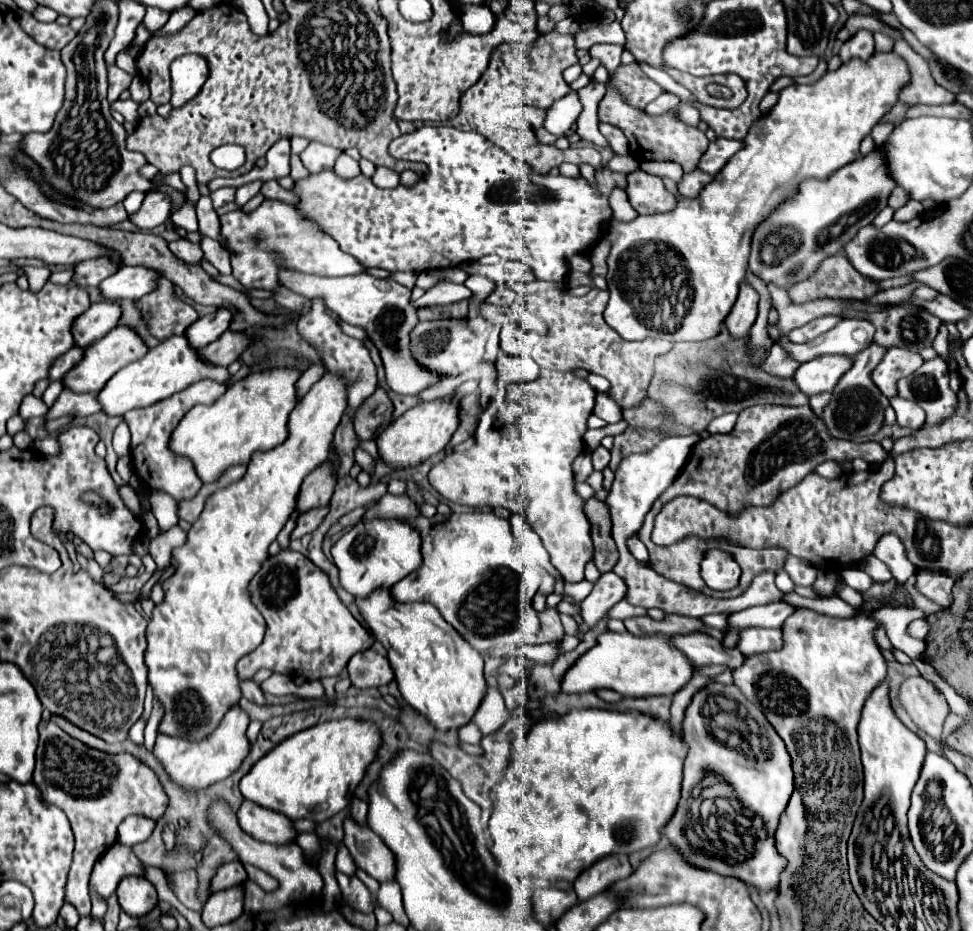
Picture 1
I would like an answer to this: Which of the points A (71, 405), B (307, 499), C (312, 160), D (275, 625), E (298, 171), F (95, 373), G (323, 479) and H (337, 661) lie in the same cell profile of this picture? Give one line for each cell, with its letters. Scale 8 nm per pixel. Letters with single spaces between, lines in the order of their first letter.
A
B G
C
D H
E
F

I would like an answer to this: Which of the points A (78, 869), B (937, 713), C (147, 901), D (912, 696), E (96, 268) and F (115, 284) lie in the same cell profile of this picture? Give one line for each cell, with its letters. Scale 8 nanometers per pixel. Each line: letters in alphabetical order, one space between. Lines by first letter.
A
B D
C
E
F

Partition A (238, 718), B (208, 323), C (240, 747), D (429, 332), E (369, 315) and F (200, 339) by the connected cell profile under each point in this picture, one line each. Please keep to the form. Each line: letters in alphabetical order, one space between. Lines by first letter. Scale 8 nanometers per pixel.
A C
B F
D
E

